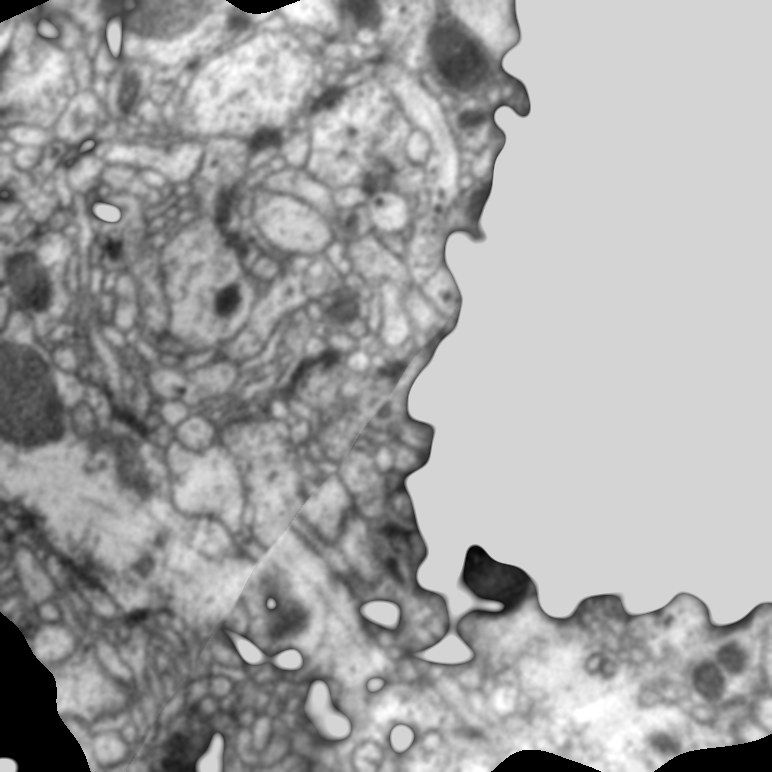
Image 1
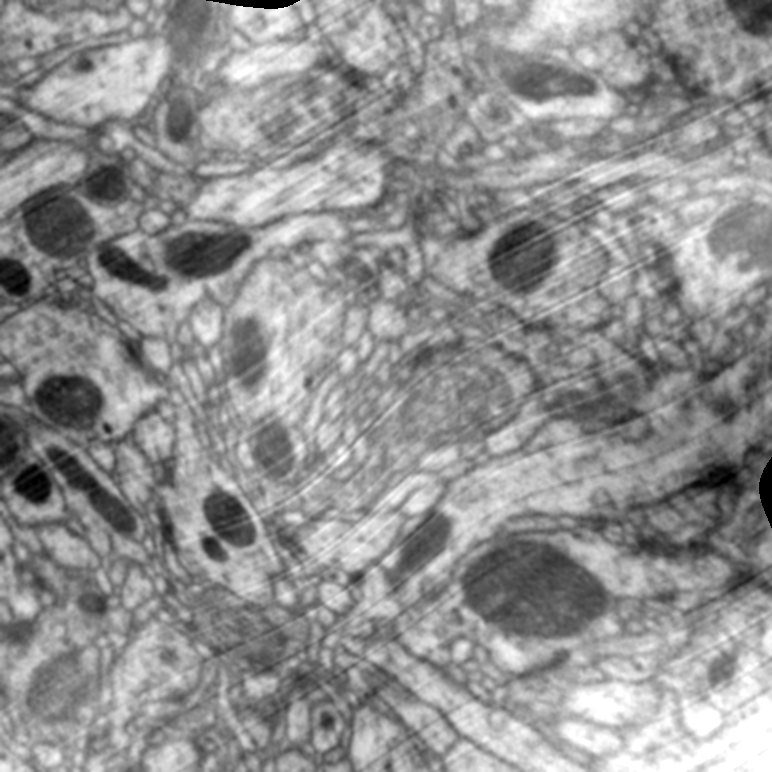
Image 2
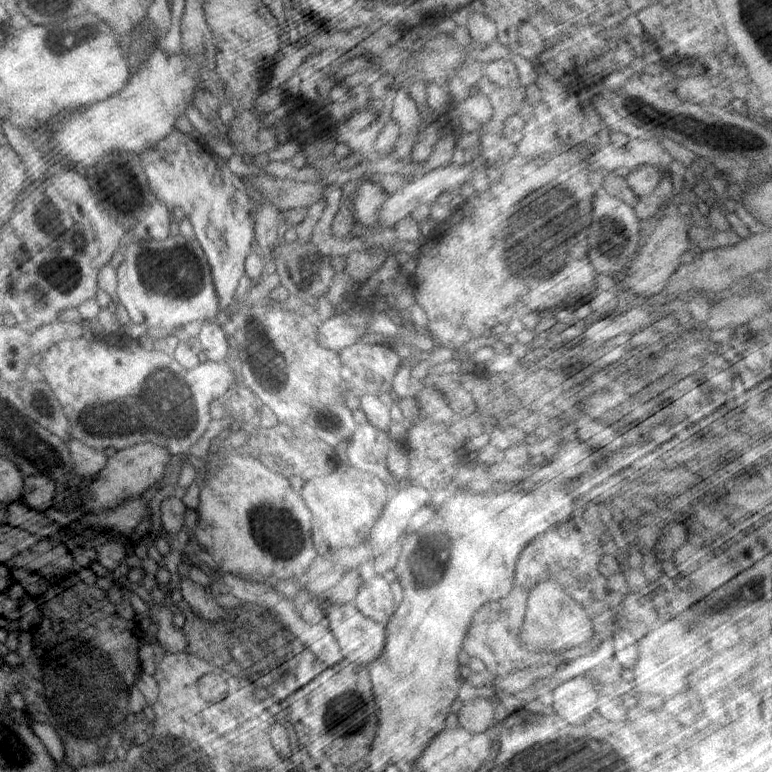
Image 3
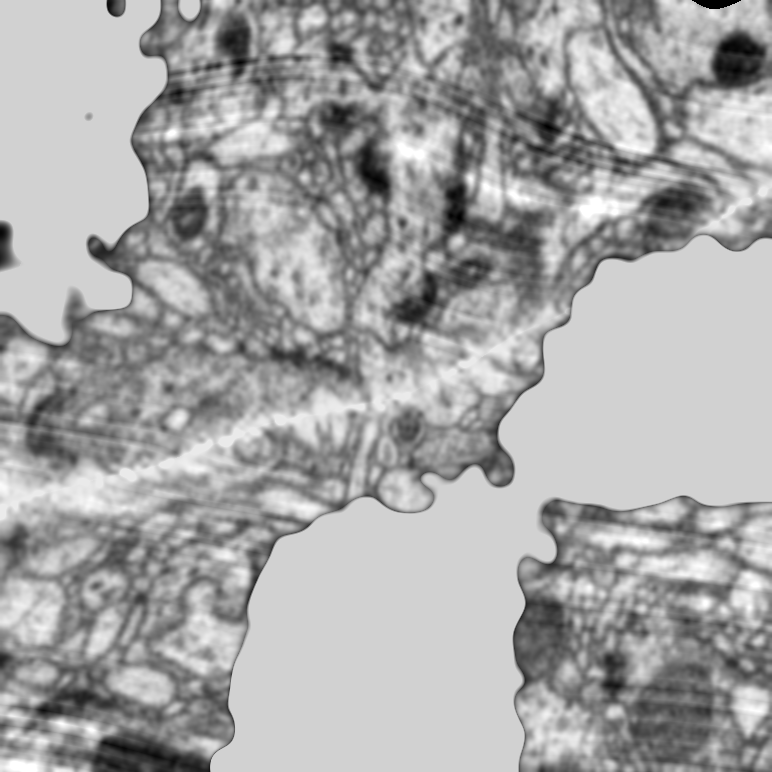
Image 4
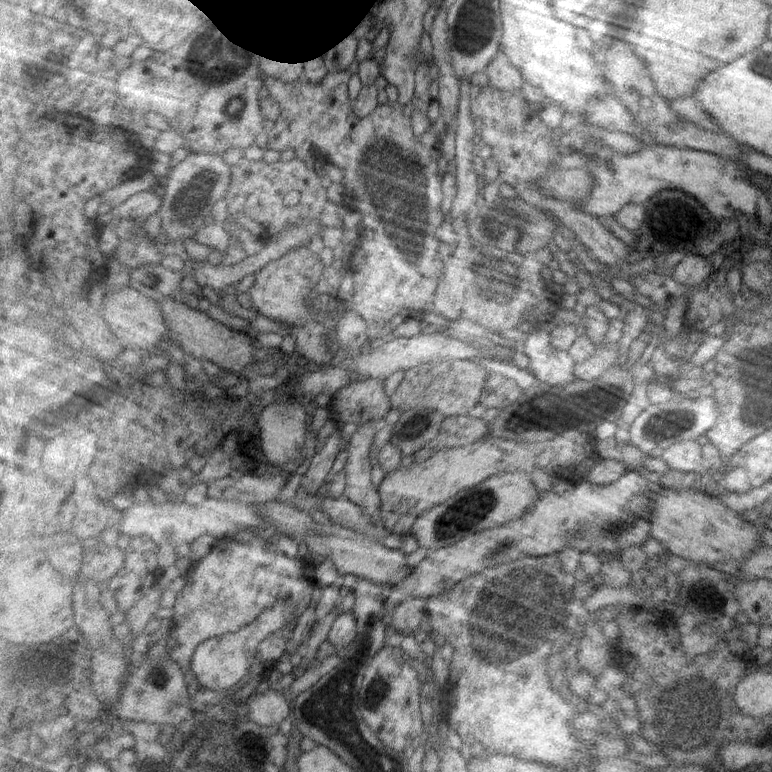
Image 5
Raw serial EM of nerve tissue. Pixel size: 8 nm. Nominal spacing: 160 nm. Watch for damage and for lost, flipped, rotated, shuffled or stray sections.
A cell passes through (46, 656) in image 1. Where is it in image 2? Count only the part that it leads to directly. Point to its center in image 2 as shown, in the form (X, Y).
(429, 725)

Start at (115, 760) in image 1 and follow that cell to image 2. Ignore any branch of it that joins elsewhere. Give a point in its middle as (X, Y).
(596, 741)

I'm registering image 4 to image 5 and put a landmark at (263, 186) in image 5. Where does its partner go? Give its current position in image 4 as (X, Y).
(261, 157)

